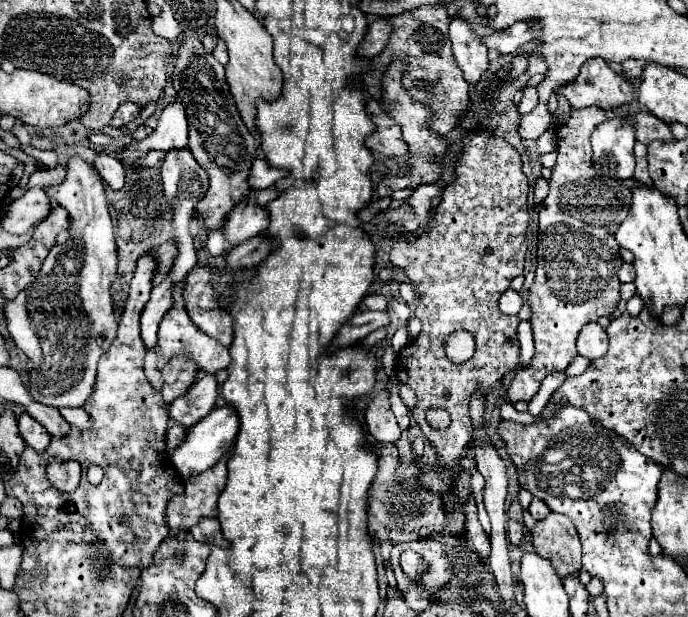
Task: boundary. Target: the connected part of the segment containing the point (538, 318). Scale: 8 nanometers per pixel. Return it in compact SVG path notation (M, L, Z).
M597 107L585 109L571 109L571 115L557 127L557 165L549 179L549 195L543 201L539 211L539 243L537 243L537 273L535 283L529 291L529 307L531 307L531 327L533 327L533 341L535 341L535 355L529 367L517 371L513 383L507 389L509 403L525 401L529 403L537 391L541 381L553 371L565 371L573 357L577 355L575 339L583 325L597 321L599 317L609 317L619 303L619 271L622 265L619 243L615 241L617 227L625 221L629 207L631 207L631 189L625 187L619 179L605 177L593 171L591 159L591 143L589 137L593 129L603 121L605 111Z

